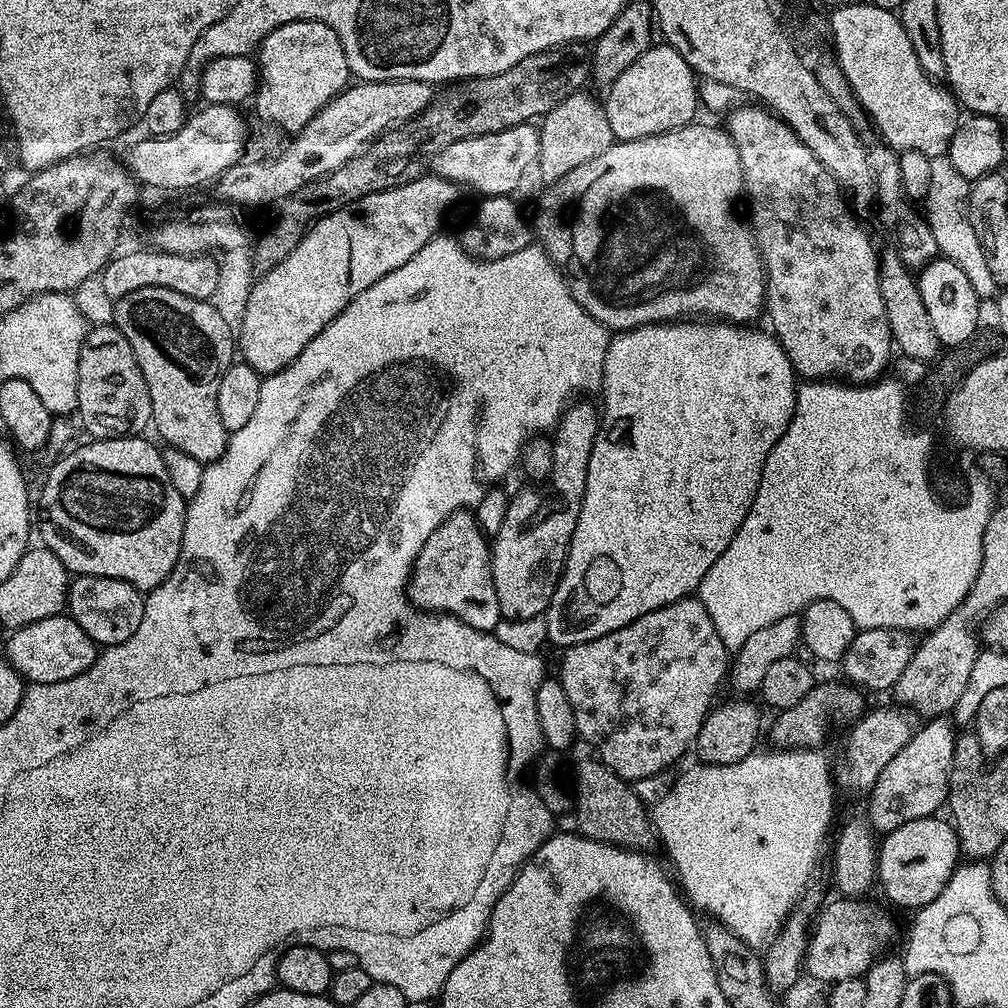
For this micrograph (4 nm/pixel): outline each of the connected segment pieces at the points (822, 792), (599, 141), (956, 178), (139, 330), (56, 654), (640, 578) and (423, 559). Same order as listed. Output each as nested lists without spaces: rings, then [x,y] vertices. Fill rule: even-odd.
[[[772,746],[769,749],[769,752],[763,752],[763,750],[752,752],[746,758],[733,764],[697,763],[697,768],[682,773],[673,782],[672,789],[650,808],[650,819],[655,835],[659,843],[660,840],[664,843],[664,848],[668,851],[669,858],[672,859],[671,867],[674,872],[674,867],[676,867],[675,875],[678,877],[679,887],[686,893],[687,899],[701,913],[702,911],[709,912],[712,918],[718,918],[719,923],[725,924],[730,931],[738,934],[738,938],[742,938],[742,942],[746,942],[754,950],[767,949],[792,913],[792,909],[801,903],[802,897],[809,891],[808,883],[811,882],[812,875],[816,872],[816,863],[820,860],[820,851],[824,848],[824,839],[827,838],[828,827],[832,824],[832,807],[836,804],[835,798],[832,797],[832,772],[828,769],[828,760],[823,756],[823,751],[814,748],[782,748],[779,746]]]
[[[581,90],[570,94],[554,110],[550,110],[542,118],[540,129],[540,158],[538,161],[538,172],[555,182],[563,179],[570,170],[578,170],[578,166],[586,166],[592,158],[598,158],[604,150],[614,142],[610,130],[610,118],[606,118],[606,110],[603,103],[588,93]]]
[[[934,156],[930,166],[930,190],[924,199],[924,217],[930,226],[935,242],[938,243],[939,253],[947,260],[953,261],[959,269],[970,279],[977,297],[981,300],[993,299],[998,291],[994,282],[990,266],[986,263],[985,252],[978,242],[978,238],[972,235],[972,228],[964,223],[962,217],[962,205],[967,203],[971,181],[959,174],[950,162],[948,156]]]
[[[146,286],[142,290],[127,292],[115,301],[116,309],[113,310],[111,319],[117,330],[130,342],[130,350],[134,350],[134,358],[138,358],[138,366],[146,378],[146,386],[150,390],[150,406],[152,407],[151,427],[165,441],[165,445],[182,450],[184,454],[190,454],[190,458],[198,458],[200,463],[210,464],[223,454],[228,445],[229,432],[226,426],[222,426],[222,418],[218,418],[218,382],[222,382],[222,374],[234,363],[234,328],[228,325],[228,320],[215,308],[215,303],[206,300],[195,300],[186,294],[178,294],[178,290],[166,290],[162,286]]]
[[[67,614],[42,618],[42,622],[30,622],[30,626],[17,628],[9,636],[12,637],[8,640],[6,659],[29,685],[66,682],[66,678],[85,672],[98,655],[96,641]]]
[[[665,322],[632,328],[628,332],[616,332],[609,339],[602,385],[602,427],[590,454],[590,466],[586,470],[586,494],[568,547],[564,573],[560,575],[546,613],[548,638],[553,645],[560,644],[559,647],[565,649],[575,644],[585,644],[642,618],[642,614],[650,614],[662,606],[670,606],[670,602],[691,597],[699,589],[702,578],[706,578],[706,570],[710,570],[722,550],[730,546],[738,526],[742,526],[754,502],[754,494],[758,494],[758,482],[762,478],[766,458],[770,450],[774,450],[778,438],[786,434],[786,426],[790,426],[796,409],[797,374],[779,340],[765,332],[759,332],[756,326],[731,322]]]
[[[471,511],[450,514],[426,538],[412,567],[407,590],[408,598],[417,608],[433,614],[456,616],[474,630],[495,633],[500,615],[498,590],[494,590],[492,550],[489,537],[478,526]]]

